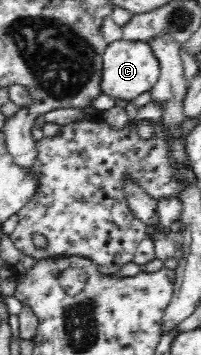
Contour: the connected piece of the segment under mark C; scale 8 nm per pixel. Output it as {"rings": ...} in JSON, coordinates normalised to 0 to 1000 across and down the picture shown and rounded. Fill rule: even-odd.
{"rings":[[[597,110],[557,118],[522,138],[502,192],[502,265],[587,282],[667,282],[697,265],[741,259],[791,217],[791,169],[751,141],[751,127],[716,118],[667,118]]]}

